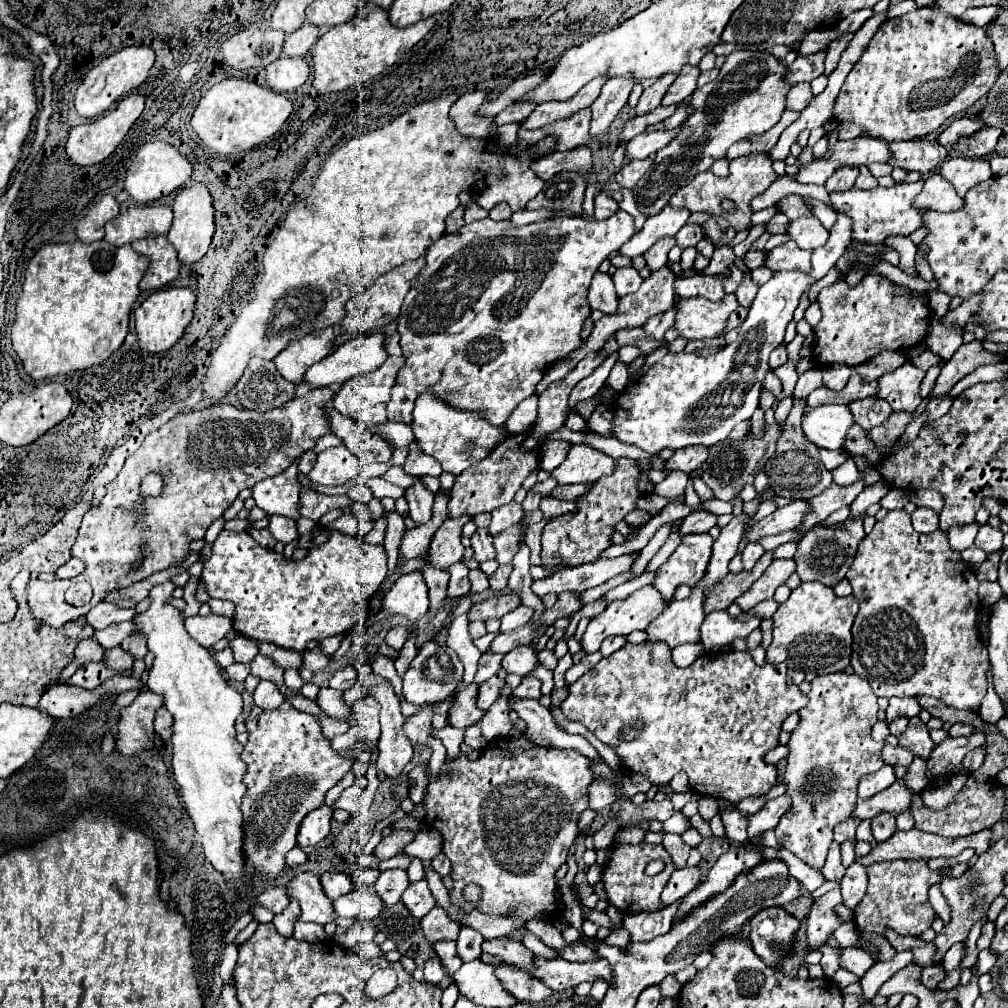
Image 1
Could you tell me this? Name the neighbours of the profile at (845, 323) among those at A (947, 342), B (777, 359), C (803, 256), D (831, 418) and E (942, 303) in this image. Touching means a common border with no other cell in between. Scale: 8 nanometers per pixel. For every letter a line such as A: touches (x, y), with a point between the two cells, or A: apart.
A: touches (928, 328)
B: apart
C: apart
D: apart
E: touches (928, 305)

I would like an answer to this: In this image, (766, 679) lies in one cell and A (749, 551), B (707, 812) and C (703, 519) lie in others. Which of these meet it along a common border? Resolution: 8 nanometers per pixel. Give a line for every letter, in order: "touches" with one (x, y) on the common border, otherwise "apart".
A: apart
B: touches (709, 796)
C: apart

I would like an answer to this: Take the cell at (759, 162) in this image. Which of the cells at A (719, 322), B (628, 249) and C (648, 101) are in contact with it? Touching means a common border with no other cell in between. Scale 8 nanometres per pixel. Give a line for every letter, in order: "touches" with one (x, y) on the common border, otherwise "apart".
A: apart
B: touches (680, 207)
C: apart

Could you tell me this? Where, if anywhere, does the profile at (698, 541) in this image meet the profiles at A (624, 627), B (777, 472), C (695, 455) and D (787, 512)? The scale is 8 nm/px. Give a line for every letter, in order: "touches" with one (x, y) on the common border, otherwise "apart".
A: touches (659, 593)
B: apart
C: apart
D: apart

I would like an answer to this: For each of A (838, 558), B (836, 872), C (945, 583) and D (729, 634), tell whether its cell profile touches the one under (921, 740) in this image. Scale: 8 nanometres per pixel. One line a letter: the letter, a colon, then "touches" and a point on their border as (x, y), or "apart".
A: apart
B: apart
C: apart
D: apart

